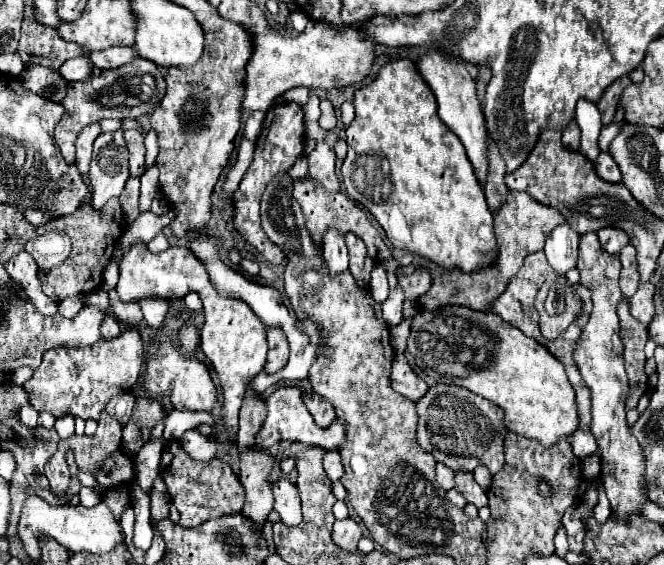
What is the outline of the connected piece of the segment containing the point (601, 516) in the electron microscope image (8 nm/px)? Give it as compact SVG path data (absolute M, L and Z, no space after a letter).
M598 484L598 486L596 486L596 490L598 490L598 503L593 510L594 518L596 518L598 522L605 522L612 512L611 505L604 491L604 486L602 484Z

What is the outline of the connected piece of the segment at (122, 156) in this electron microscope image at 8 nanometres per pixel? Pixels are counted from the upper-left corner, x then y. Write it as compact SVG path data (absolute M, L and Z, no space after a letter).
M122 130L102 132L94 140L88 172L90 206L100 210L110 198L116 198L122 192L128 176L128 150L122 138Z

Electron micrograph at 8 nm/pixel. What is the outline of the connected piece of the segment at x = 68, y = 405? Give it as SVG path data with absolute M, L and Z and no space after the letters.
M128 328L118 338L112 340L100 338L96 344L84 348L54 348L44 354L40 368L36 368L32 378L24 382L24 390L28 392L30 404L38 412L50 412L56 418L70 414L82 420L98 420L100 412L106 408L110 398L128 392L136 384L138 376L142 374L142 358L144 358L144 342L136 328Z

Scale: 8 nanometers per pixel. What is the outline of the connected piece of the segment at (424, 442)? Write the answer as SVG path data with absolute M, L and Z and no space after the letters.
M434 384L416 402L416 410L416 442L422 450L432 454L436 462L452 468L454 472L474 472L474 468L480 464L484 464L490 474L502 470L506 430L502 430L502 410L498 410L498 406L478 398L466 388Z

